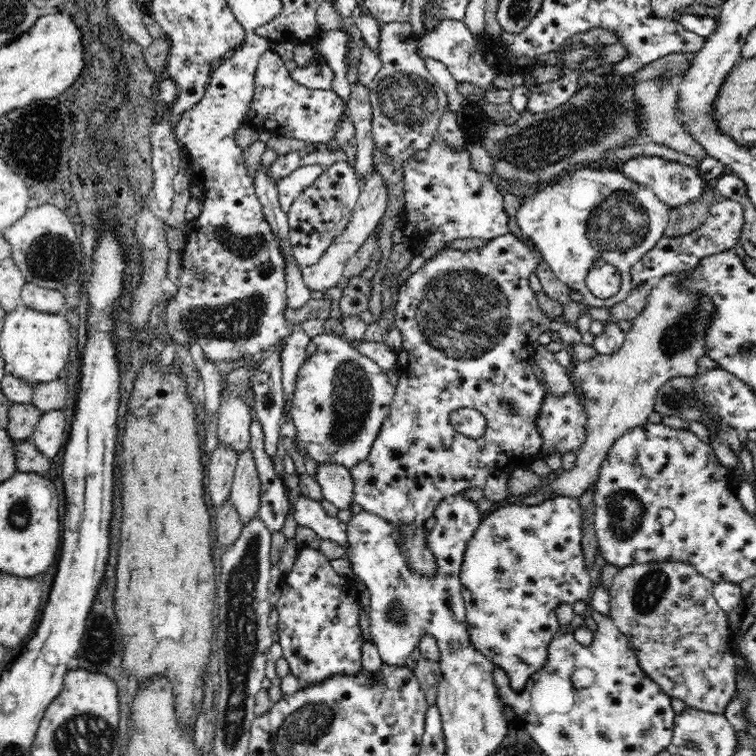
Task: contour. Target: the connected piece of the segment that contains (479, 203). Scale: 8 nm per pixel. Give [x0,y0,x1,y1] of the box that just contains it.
[397,135,509,286]

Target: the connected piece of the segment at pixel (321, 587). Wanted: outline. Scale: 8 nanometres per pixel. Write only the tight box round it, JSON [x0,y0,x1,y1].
[277,547,364,687]

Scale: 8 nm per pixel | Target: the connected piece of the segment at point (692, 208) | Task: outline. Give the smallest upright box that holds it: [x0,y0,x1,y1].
[664,182,719,238]

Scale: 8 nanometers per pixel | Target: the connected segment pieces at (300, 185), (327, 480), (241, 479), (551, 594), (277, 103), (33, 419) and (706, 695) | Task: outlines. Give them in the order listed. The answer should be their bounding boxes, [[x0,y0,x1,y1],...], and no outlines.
[[277,164,324,213],[316,464,355,511],[229,446,261,526],[460,496,592,691],[244,49,347,144],[6,402,43,442],[609,562,738,714]]

